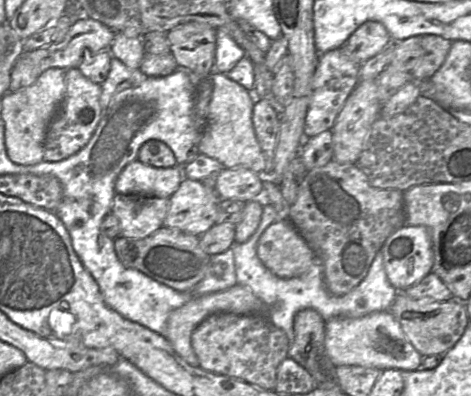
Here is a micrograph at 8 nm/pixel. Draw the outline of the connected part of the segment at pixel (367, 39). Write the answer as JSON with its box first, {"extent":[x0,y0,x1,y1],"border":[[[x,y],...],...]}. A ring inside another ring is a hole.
{"extent":[341,21,391,64],"border":[[[366,21],[350,35],[341,49],[352,61],[362,64],[391,42],[391,36],[382,23]]]}

